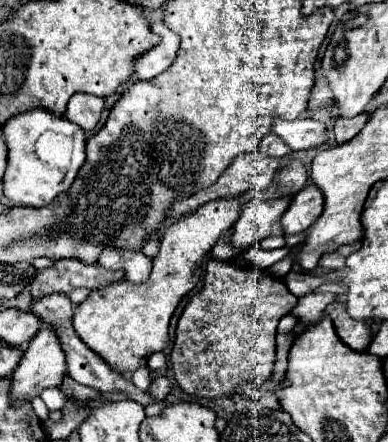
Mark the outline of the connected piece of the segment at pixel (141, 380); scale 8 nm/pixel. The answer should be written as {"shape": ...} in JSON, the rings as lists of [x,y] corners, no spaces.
{"shape":[[[141,366],[135,374],[133,374],[133,384],[139,388],[139,390],[147,390],[149,384],[151,384],[151,376],[149,376],[149,368],[147,366]]]}

